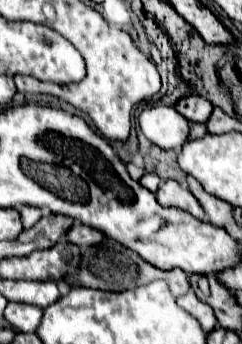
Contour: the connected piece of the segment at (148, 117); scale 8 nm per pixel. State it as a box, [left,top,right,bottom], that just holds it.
[140,106,190,148]

